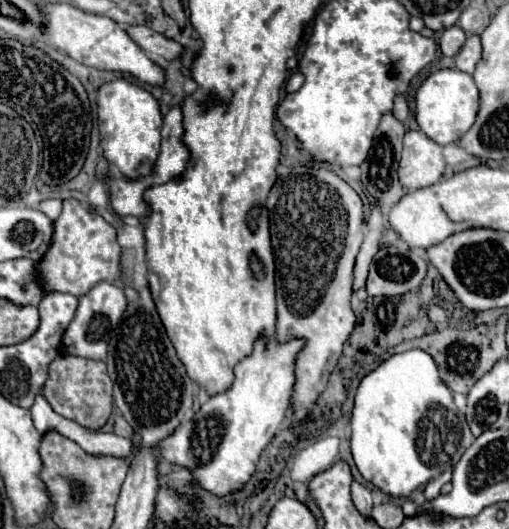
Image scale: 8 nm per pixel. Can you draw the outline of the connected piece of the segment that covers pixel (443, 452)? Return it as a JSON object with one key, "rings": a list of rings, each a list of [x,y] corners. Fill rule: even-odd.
{"rings":[[[420,349],[392,355],[388,361],[384,361],[378,369],[362,379],[356,391],[350,425],[350,447],[360,475],[394,499],[408,497],[420,485],[426,485],[446,469],[452,469],[474,441],[464,415],[452,401],[450,389],[438,377],[438,367],[434,359],[430,359],[430,355]]]}

